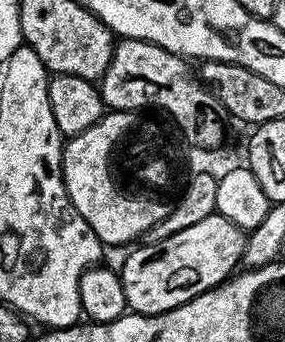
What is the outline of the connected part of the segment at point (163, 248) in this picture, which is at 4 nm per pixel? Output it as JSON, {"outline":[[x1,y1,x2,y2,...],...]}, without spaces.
{"outline":[[215,212,159,243,132,248,135,250,119,271,128,310,139,314,161,314,217,288,236,270,235,265,242,262,246,236,237,224]]}

